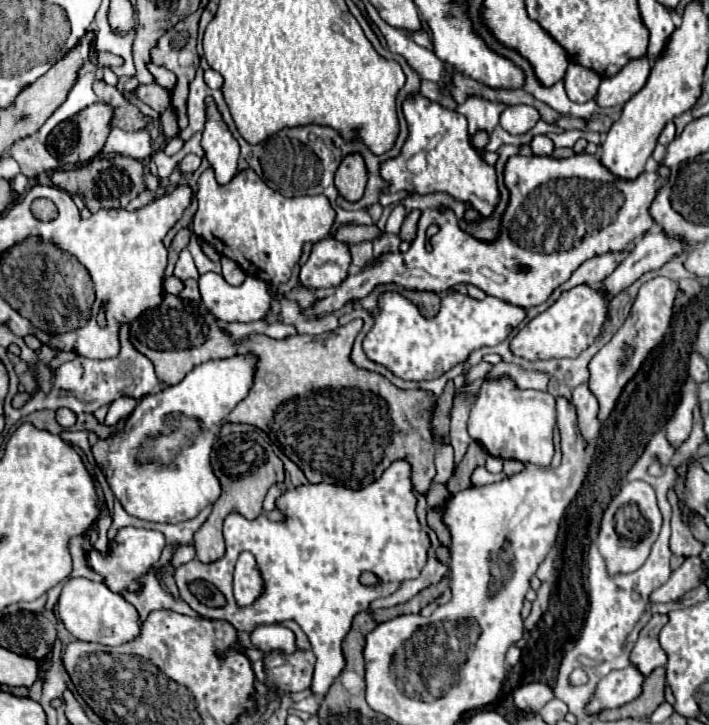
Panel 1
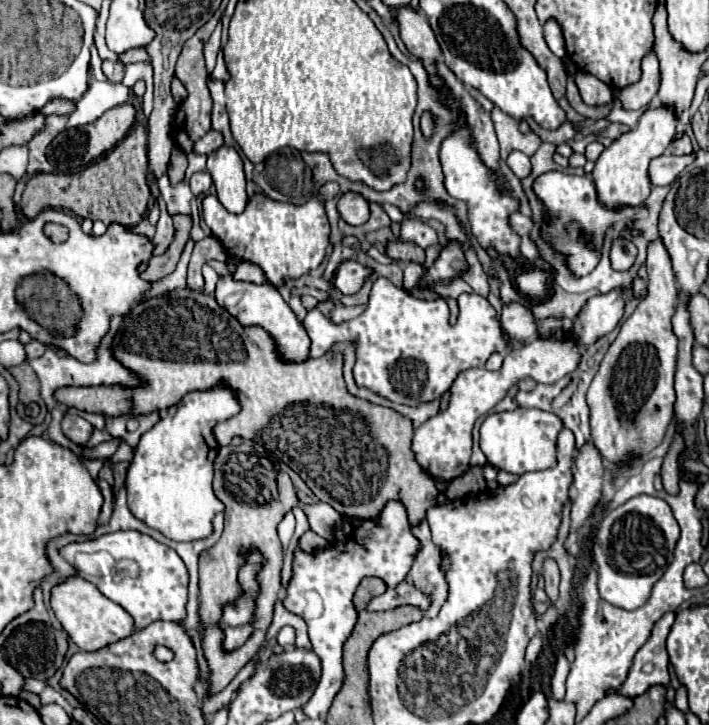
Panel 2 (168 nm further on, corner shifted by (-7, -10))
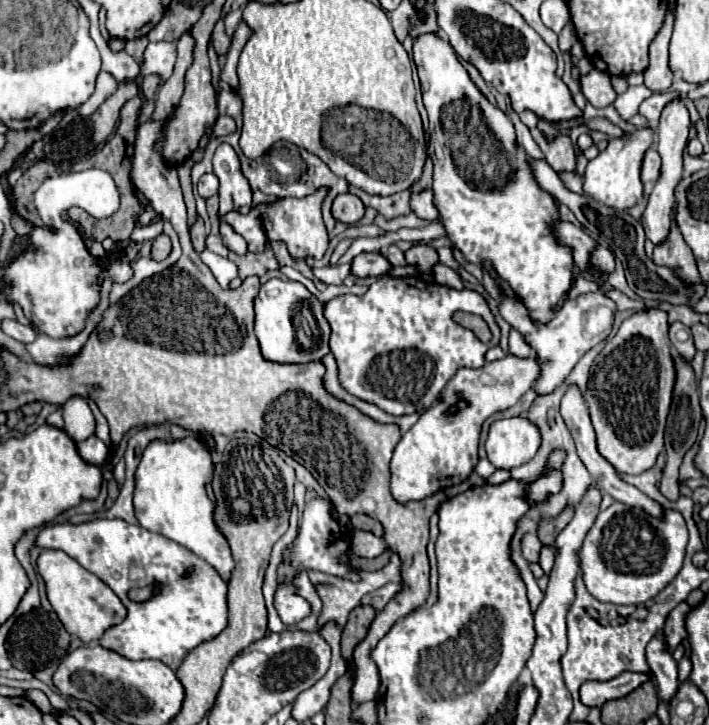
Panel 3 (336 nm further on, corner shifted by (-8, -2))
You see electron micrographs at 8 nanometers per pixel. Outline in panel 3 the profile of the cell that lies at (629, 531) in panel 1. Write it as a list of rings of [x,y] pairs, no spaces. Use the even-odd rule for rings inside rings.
[[[616,502],[600,510],[594,526],[578,550],[580,570],[588,592],[600,602],[642,604],[662,592],[682,568],[688,530],[682,514],[666,510],[662,520],[650,518],[644,510]]]

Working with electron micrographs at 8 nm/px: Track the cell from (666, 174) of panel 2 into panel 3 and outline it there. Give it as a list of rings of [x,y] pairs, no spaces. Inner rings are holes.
[[[650,148],[646,154],[644,154],[644,162],[642,162],[642,182],[644,184],[652,184],[658,180],[658,174],[660,174],[660,154]]]

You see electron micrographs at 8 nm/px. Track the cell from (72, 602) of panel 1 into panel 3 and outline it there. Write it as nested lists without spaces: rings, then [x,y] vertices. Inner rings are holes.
[[[44,550],[38,556],[38,572],[46,584],[46,594],[48,600],[58,614],[60,622],[64,628],[78,636],[84,644],[98,642],[102,634],[110,628],[116,626],[126,618],[126,608],[120,602],[120,598],[112,592],[110,586],[106,586],[98,576],[82,568],[74,558],[70,558],[62,550]]]

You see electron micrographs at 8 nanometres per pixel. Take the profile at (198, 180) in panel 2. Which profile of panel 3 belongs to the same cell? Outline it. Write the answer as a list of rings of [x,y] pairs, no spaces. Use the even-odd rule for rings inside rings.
[[[204,174],[198,182],[198,194],[206,200],[214,194],[218,194],[218,178],[214,174]]]

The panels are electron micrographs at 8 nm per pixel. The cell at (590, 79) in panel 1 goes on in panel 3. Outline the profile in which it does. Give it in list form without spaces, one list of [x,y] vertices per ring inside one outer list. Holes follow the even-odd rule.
[[[592,70],[590,74],[582,76],[580,86],[586,100],[596,108],[606,108],[616,100],[616,92],[610,84],[610,76],[602,74],[600,70]]]

